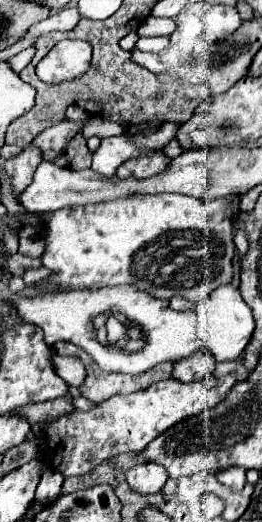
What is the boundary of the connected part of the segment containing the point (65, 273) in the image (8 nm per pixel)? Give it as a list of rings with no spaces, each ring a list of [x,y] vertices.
[[[160,193],[134,195],[96,205],[64,207],[52,213],[48,219],[48,237],[42,263],[56,273],[50,277],[50,281],[62,283],[66,287],[136,285],[138,289],[158,299],[182,295],[184,299],[198,303],[232,279],[234,239],[228,203],[232,203],[232,197],[208,203],[182,193]]]

